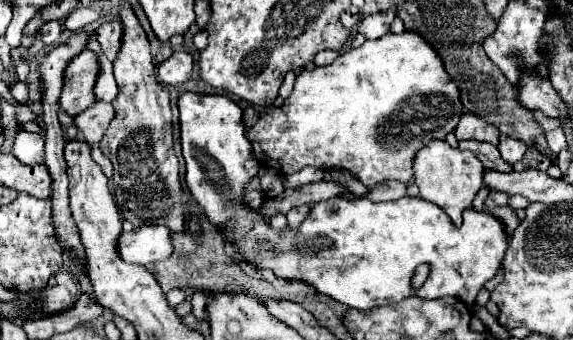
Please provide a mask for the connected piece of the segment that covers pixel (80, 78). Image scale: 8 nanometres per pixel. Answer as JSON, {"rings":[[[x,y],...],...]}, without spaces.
{"rings":[[[83,50],[79,56],[75,56],[65,74],[63,94],[61,94],[61,108],[69,116],[77,116],[83,110],[87,110],[97,98],[93,94],[93,86],[99,76],[99,60],[95,52]]]}

